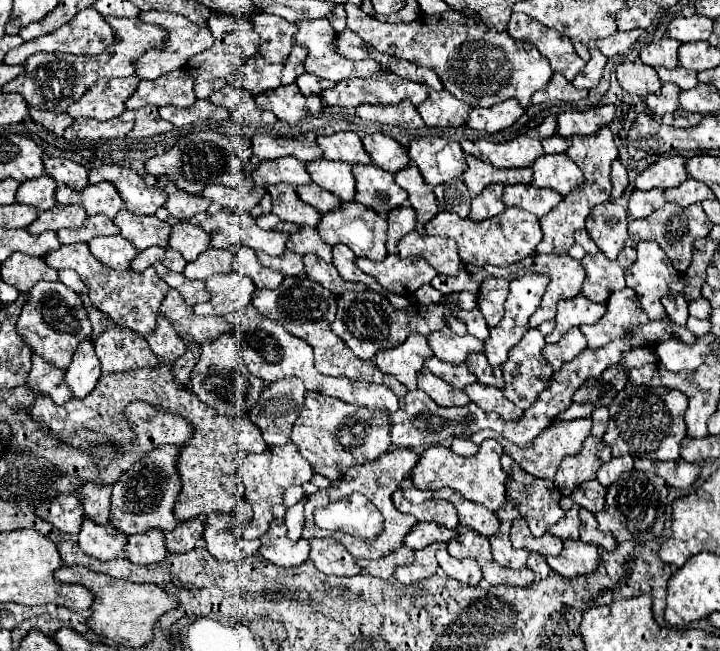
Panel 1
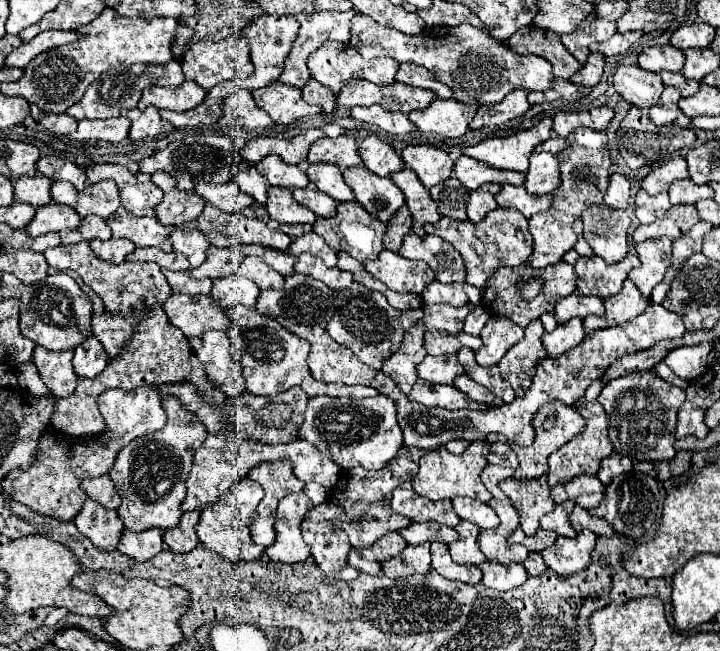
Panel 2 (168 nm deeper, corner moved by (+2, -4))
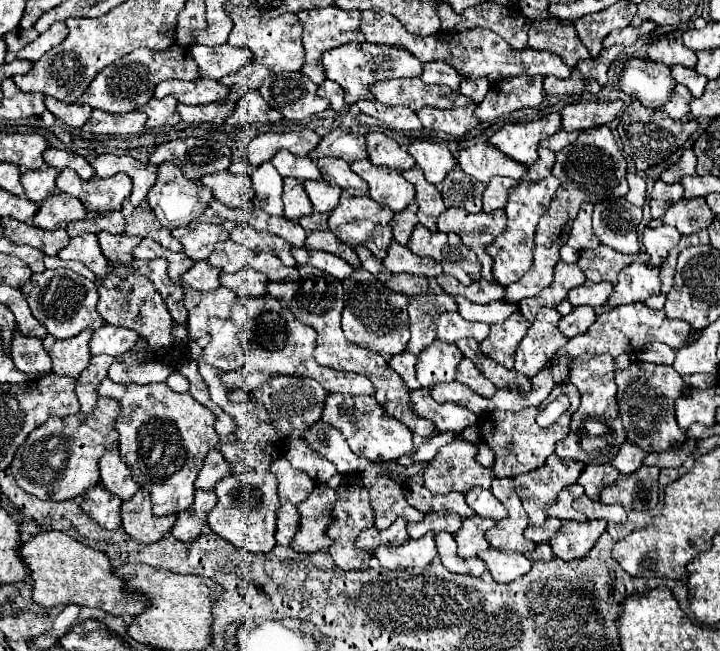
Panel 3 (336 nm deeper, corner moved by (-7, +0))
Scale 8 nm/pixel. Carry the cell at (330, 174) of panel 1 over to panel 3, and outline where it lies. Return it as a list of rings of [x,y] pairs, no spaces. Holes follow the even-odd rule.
[[[323,157],[317,161],[321,173],[323,173],[323,181],[329,185],[339,185],[343,191],[347,191],[351,197],[361,197],[367,195],[367,183],[355,175],[349,167],[347,161],[339,159],[339,157]]]

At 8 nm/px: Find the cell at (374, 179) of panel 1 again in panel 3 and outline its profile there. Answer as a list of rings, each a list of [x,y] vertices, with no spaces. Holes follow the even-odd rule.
[[[369,159],[355,161],[351,171],[355,171],[369,185],[371,199],[387,205],[395,213],[403,211],[415,199],[413,185],[399,171],[389,167],[375,167]]]

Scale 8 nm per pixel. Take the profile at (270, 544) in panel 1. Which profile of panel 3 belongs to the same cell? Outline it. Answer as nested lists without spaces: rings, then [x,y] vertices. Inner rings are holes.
[[[317,483],[313,495],[297,505],[301,515],[299,529],[291,541],[291,547],[299,553],[327,551],[331,539],[325,535],[327,523],[331,519],[331,503],[335,501],[335,491],[325,483]]]

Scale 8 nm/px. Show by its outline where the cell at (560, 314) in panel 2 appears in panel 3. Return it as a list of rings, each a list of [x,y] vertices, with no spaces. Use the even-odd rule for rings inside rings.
[[[593,283],[593,285],[581,285],[569,291],[567,301],[573,307],[581,307],[581,305],[589,305],[589,307],[601,307],[605,305],[605,301],[609,299],[613,291],[611,283]]]

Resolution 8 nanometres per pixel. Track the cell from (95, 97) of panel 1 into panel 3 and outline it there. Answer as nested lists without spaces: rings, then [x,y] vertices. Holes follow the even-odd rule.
[[[173,45],[171,49],[165,49],[165,51],[149,51],[149,49],[131,51],[129,55],[109,65],[105,71],[101,71],[101,75],[93,79],[93,83],[87,87],[85,95],[81,95],[77,103],[107,111],[107,113],[127,113],[145,105],[153,97],[157,83],[165,79],[183,79],[183,81],[199,79],[197,65],[193,63],[189,49]]]

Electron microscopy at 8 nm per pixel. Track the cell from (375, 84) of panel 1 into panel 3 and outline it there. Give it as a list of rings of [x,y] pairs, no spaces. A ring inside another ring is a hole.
[[[419,77],[415,79],[389,79],[379,81],[369,87],[375,101],[383,105],[405,105],[413,111],[419,111],[421,107],[437,107],[437,109],[451,109],[459,105],[471,103],[465,99],[465,95],[451,91],[443,85],[427,85]]]

